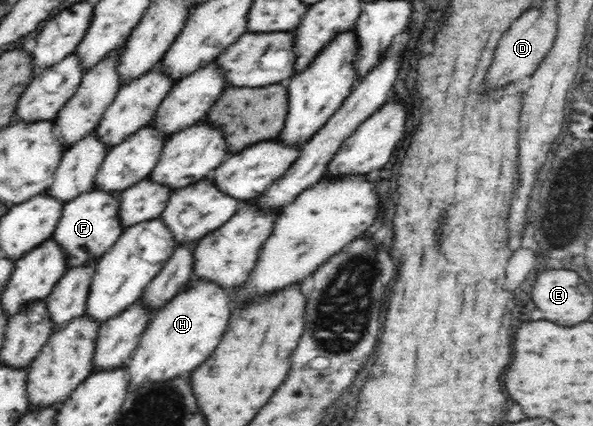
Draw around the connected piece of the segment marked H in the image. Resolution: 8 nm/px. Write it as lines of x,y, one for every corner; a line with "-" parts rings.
197,276
182,286
182,290
151,316
142,333
140,344
124,366
129,378
128,391
148,382
164,382
176,376
191,374
218,346
231,315
229,289

